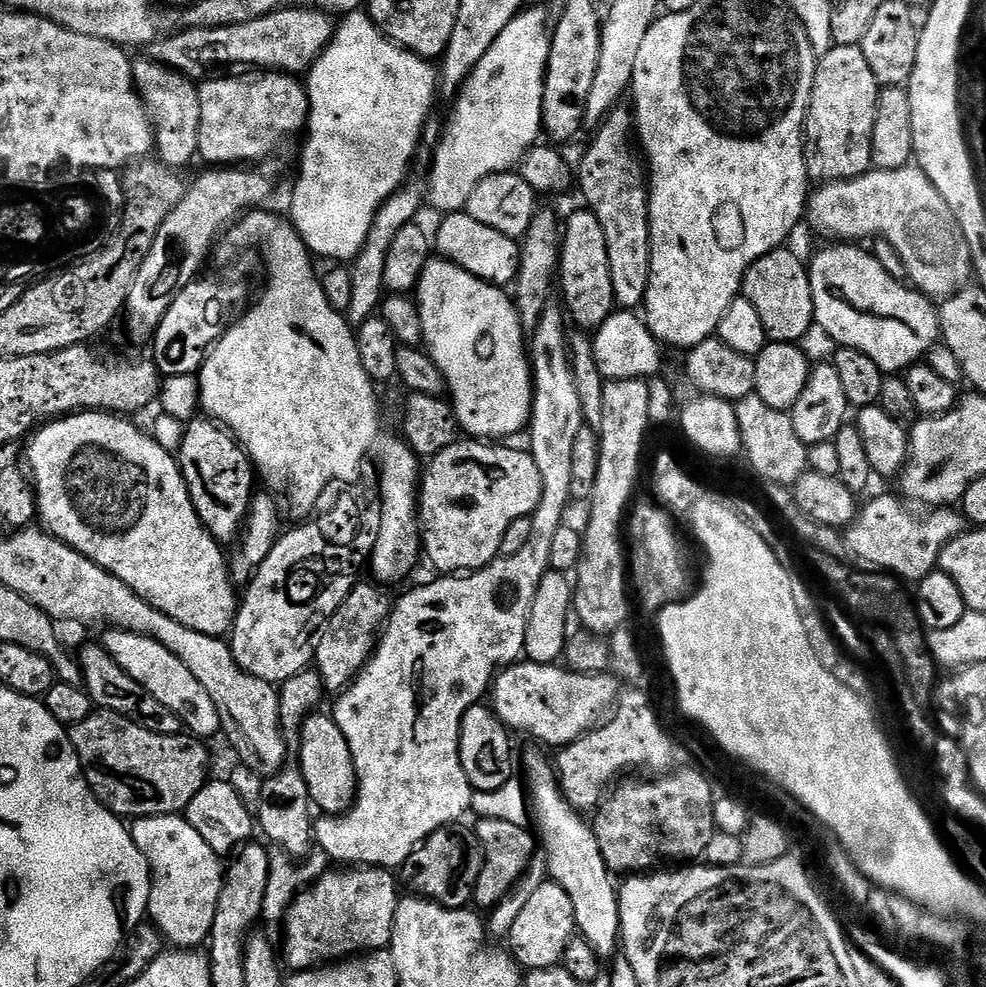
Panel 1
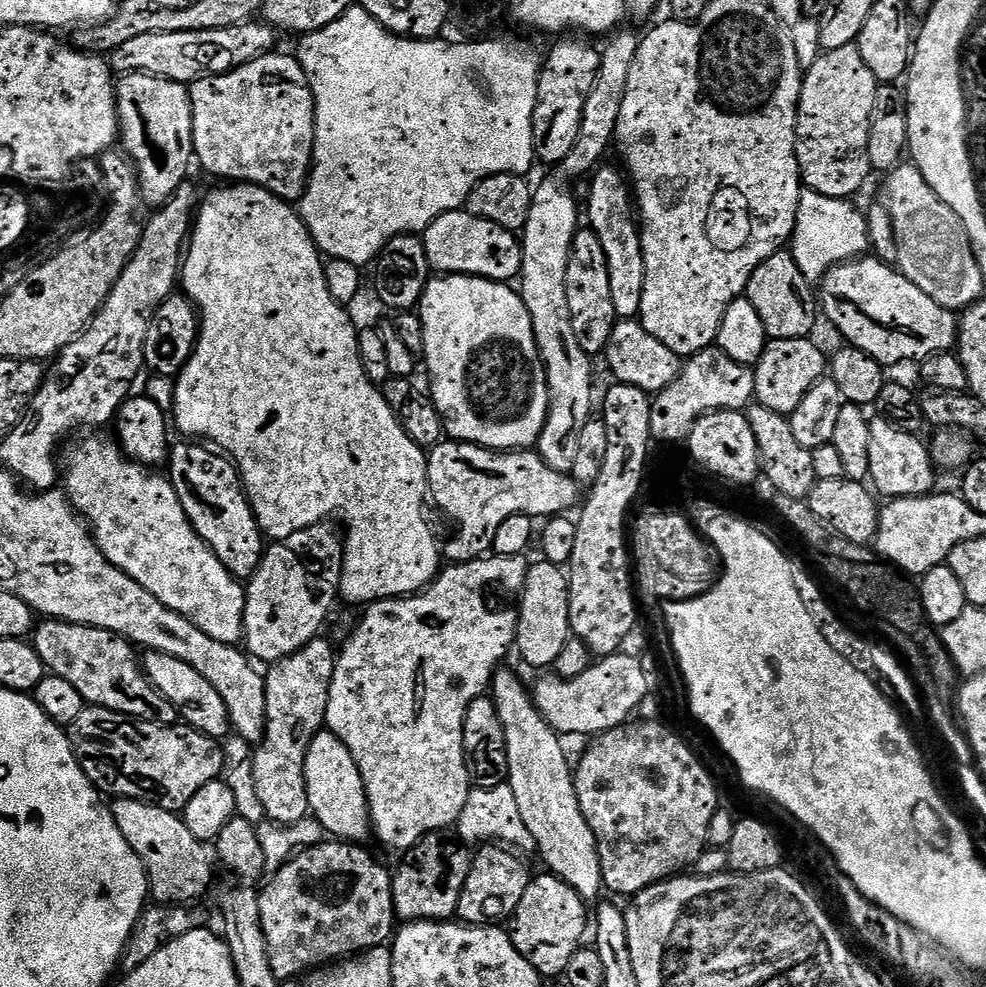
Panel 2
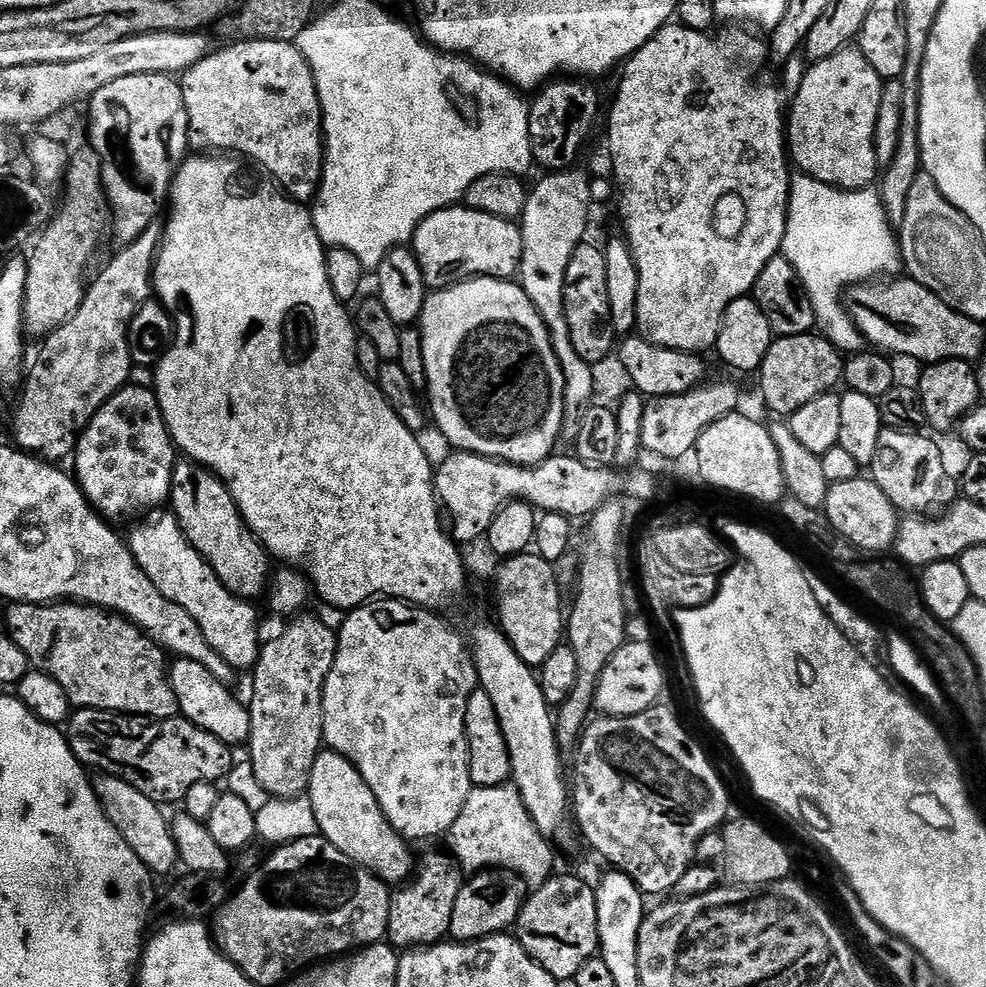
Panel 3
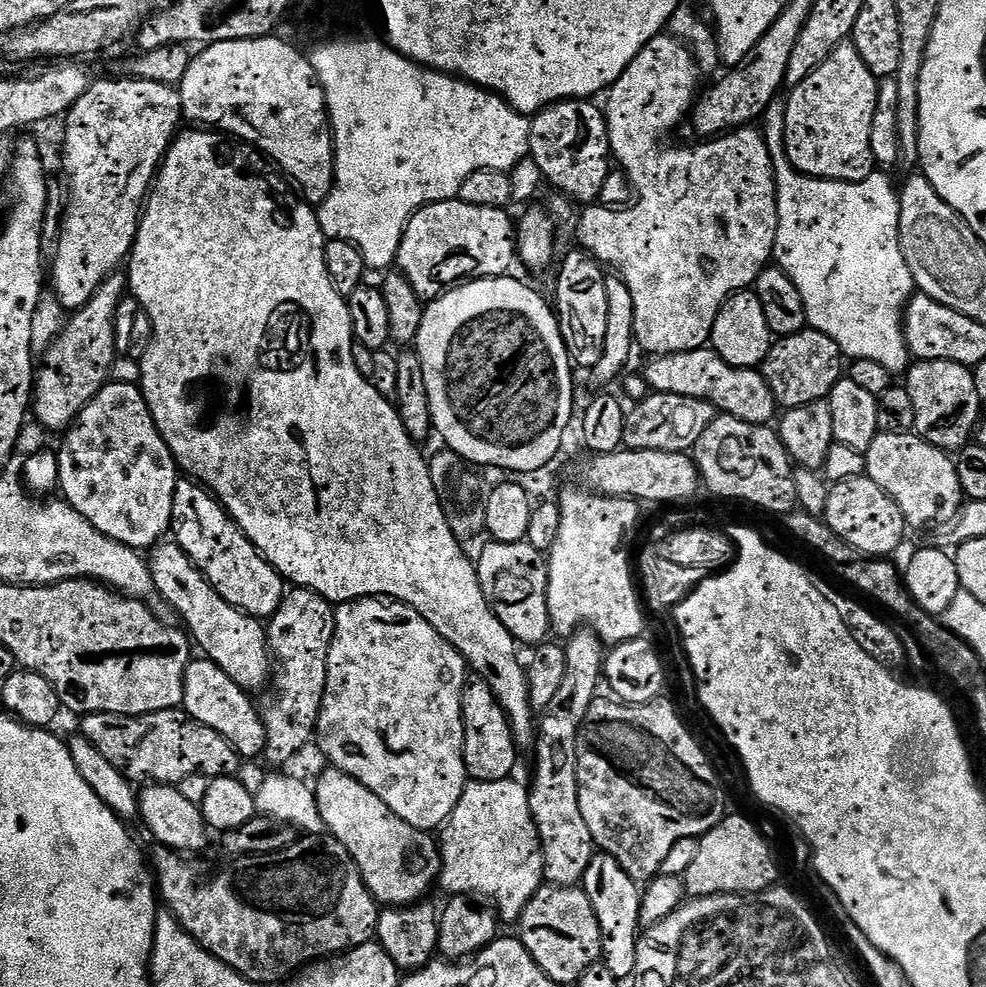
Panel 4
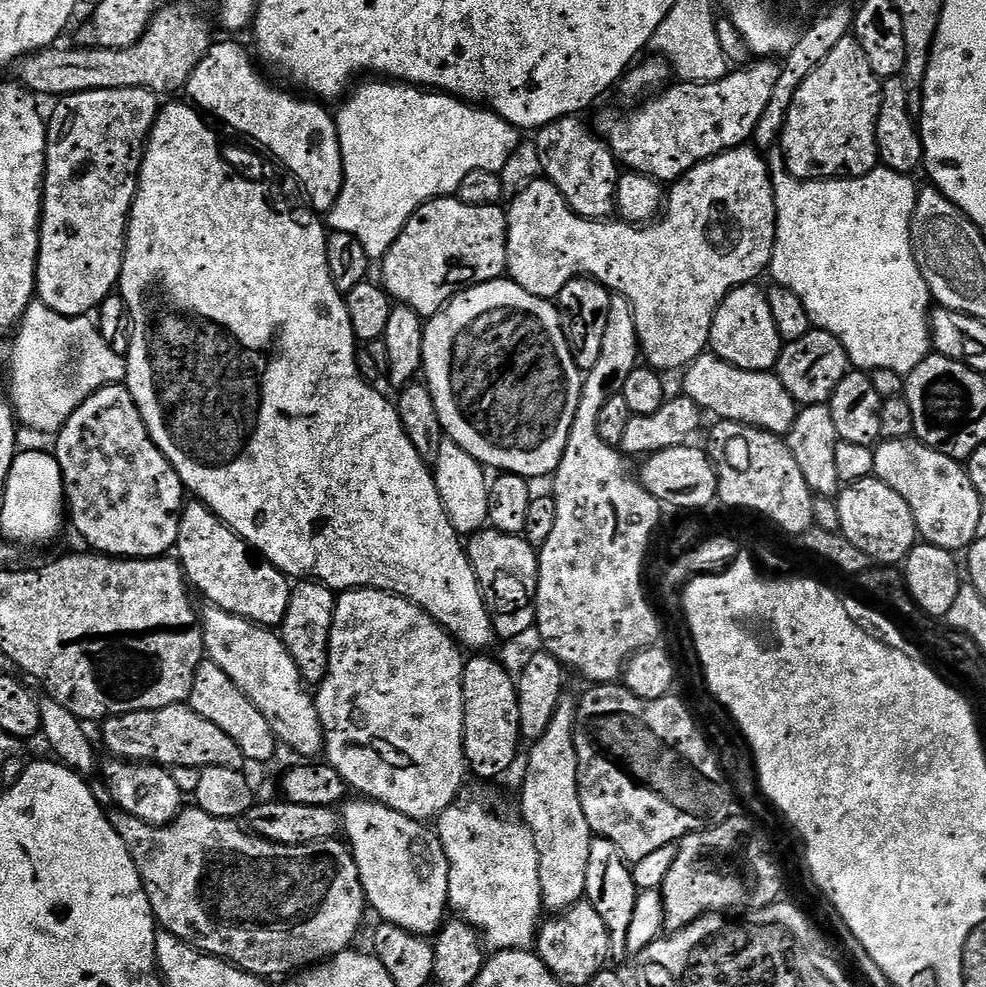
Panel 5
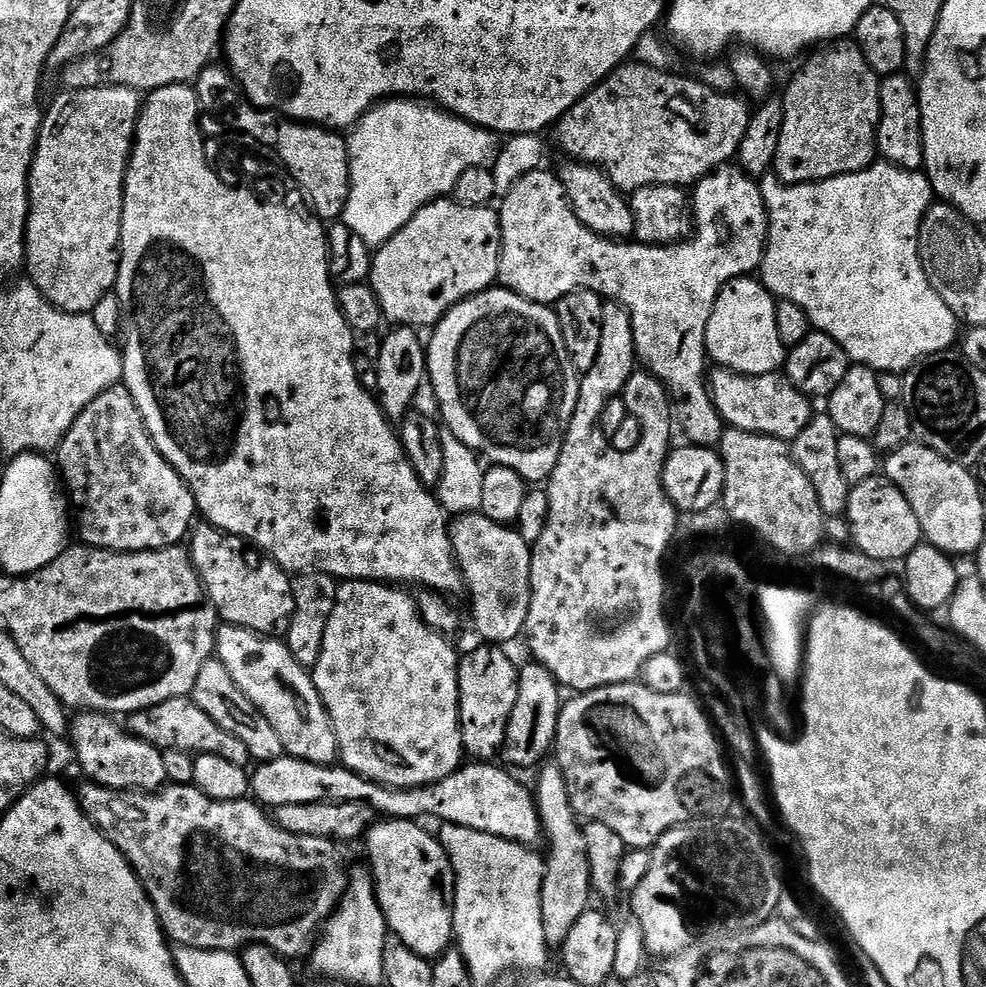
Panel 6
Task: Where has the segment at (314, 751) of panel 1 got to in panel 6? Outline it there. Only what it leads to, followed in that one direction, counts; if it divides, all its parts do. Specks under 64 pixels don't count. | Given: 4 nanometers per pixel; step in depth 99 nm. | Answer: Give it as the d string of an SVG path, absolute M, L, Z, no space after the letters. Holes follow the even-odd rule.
M384 818L373 824L366 833L367 863L391 935L406 942L414 954L435 961L449 951L454 940L450 899L452 864L439 839L419 826L415 819Z

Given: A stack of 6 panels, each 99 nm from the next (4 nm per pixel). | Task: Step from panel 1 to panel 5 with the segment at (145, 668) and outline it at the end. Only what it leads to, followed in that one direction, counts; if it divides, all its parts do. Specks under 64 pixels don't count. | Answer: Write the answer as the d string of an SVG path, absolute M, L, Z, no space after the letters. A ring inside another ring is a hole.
M207 658L200 663L186 703L189 708L202 714L206 722L214 722L214 726L220 727L225 734L230 734L230 738L238 742L245 761L252 763L253 760L256 764L264 764L275 758L278 741L270 722L266 722L262 710L258 710L258 706L254 706L254 702L250 702L250 698L246 698L238 686L234 686L230 674L226 674L222 666Z

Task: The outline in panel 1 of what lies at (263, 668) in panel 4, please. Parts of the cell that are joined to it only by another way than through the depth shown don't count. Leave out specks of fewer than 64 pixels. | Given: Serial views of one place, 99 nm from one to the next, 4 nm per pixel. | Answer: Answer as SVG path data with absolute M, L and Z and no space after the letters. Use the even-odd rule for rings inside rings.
M81 410L63 418L53 419L43 426L37 427L31 433L30 439L27 441L28 448L26 444L26 468L30 473L30 483L36 493L39 523L48 535L57 536L59 540L66 542L74 550L78 550L86 558L90 558L95 564L102 566L122 582L126 582L126 586L130 586L134 590L134 594L138 594L162 614L182 622L182 626L186 626L198 634L227 637L232 631L232 623L236 620L238 592L232 589L234 580L230 575L229 561L227 559L224 561L225 549L220 541L205 530L203 522L198 518L198 514L194 510L194 502L188 493L188 483L184 480L184 475L180 473L177 457L162 446L158 446L158 442L153 440L145 429L143 432L142 429L135 428L128 420L131 419L120 414L99 410Z

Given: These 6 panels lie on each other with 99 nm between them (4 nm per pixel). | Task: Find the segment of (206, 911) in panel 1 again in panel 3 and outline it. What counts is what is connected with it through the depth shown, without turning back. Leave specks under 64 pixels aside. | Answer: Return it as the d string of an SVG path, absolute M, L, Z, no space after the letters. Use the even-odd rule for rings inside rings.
M103 774L97 777L94 780L96 797L100 800L106 818L110 818L114 830L122 834L126 846L130 846L130 850L138 854L138 858L147 866L149 873L168 872L172 867L177 867L176 840L172 837L169 817L167 815L164 817L165 809L150 798L146 798L142 790L134 790L134 786L130 786L130 782L122 778Z

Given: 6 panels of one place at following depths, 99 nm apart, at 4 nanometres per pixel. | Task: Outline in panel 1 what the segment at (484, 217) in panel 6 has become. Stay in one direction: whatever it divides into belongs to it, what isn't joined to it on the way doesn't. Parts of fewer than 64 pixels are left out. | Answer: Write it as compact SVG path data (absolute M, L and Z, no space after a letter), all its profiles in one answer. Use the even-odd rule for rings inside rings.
M461 210L445 215L444 220L434 232L434 248L436 248L443 259L449 260L451 264L456 264L462 270L474 274L487 284L497 286L508 286L515 281L520 273L520 244L514 238L506 234L498 234L498 230L486 226L482 222L477 222L470 218L467 210Z

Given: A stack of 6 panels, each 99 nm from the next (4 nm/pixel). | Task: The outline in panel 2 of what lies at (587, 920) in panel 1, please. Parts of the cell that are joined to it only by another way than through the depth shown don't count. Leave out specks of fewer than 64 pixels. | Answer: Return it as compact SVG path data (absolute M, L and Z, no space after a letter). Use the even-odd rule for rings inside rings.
M497 671L490 685L490 695L496 704L498 718L502 718L502 730L506 734L506 758L508 759L507 783L514 790L514 798L518 801L518 810L522 813L522 822L526 822L526 830L536 843L535 851L540 852L549 873L565 880L585 902L592 902L604 888L604 873L600 871L600 855L596 849L596 839L582 818L582 810L576 797L574 768L568 765L568 756L560 745L561 737L542 718L536 709L533 693L524 689L524 684L512 672Z

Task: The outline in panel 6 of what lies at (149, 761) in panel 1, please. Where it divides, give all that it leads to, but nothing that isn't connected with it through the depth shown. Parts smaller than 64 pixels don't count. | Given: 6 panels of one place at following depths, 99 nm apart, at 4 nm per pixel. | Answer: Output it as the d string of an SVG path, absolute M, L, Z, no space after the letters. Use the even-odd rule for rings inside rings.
M191 696L170 698L170 702L158 702L158 706L133 712L127 717L126 727L133 736L142 738L161 750L169 748L201 756L217 756L243 768L248 768L253 763L250 750L246 750L245 744L234 738L230 730L222 730L222 726L218 726L218 722L214 722L214 718L206 714L206 710L200 709Z

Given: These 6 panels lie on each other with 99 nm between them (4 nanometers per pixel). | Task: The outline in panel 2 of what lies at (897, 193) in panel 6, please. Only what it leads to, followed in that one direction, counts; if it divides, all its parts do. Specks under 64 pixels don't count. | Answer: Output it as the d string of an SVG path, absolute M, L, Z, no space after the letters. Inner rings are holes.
M801 191L790 251L806 279L819 282L835 264L863 257L869 251L868 217L852 203L851 199L835 200L817 192Z

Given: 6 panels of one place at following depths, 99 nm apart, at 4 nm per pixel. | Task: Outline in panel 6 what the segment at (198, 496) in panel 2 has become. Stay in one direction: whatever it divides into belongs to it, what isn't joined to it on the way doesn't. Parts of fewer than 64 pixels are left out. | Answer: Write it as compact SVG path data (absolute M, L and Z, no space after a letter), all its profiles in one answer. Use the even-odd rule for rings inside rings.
M207 522L201 525L200 529L197 527L191 533L190 555L217 617L224 624L233 624L260 636L283 637L292 624L294 614L293 577L255 544L246 543L242 537L231 536L220 528L213 528Z

